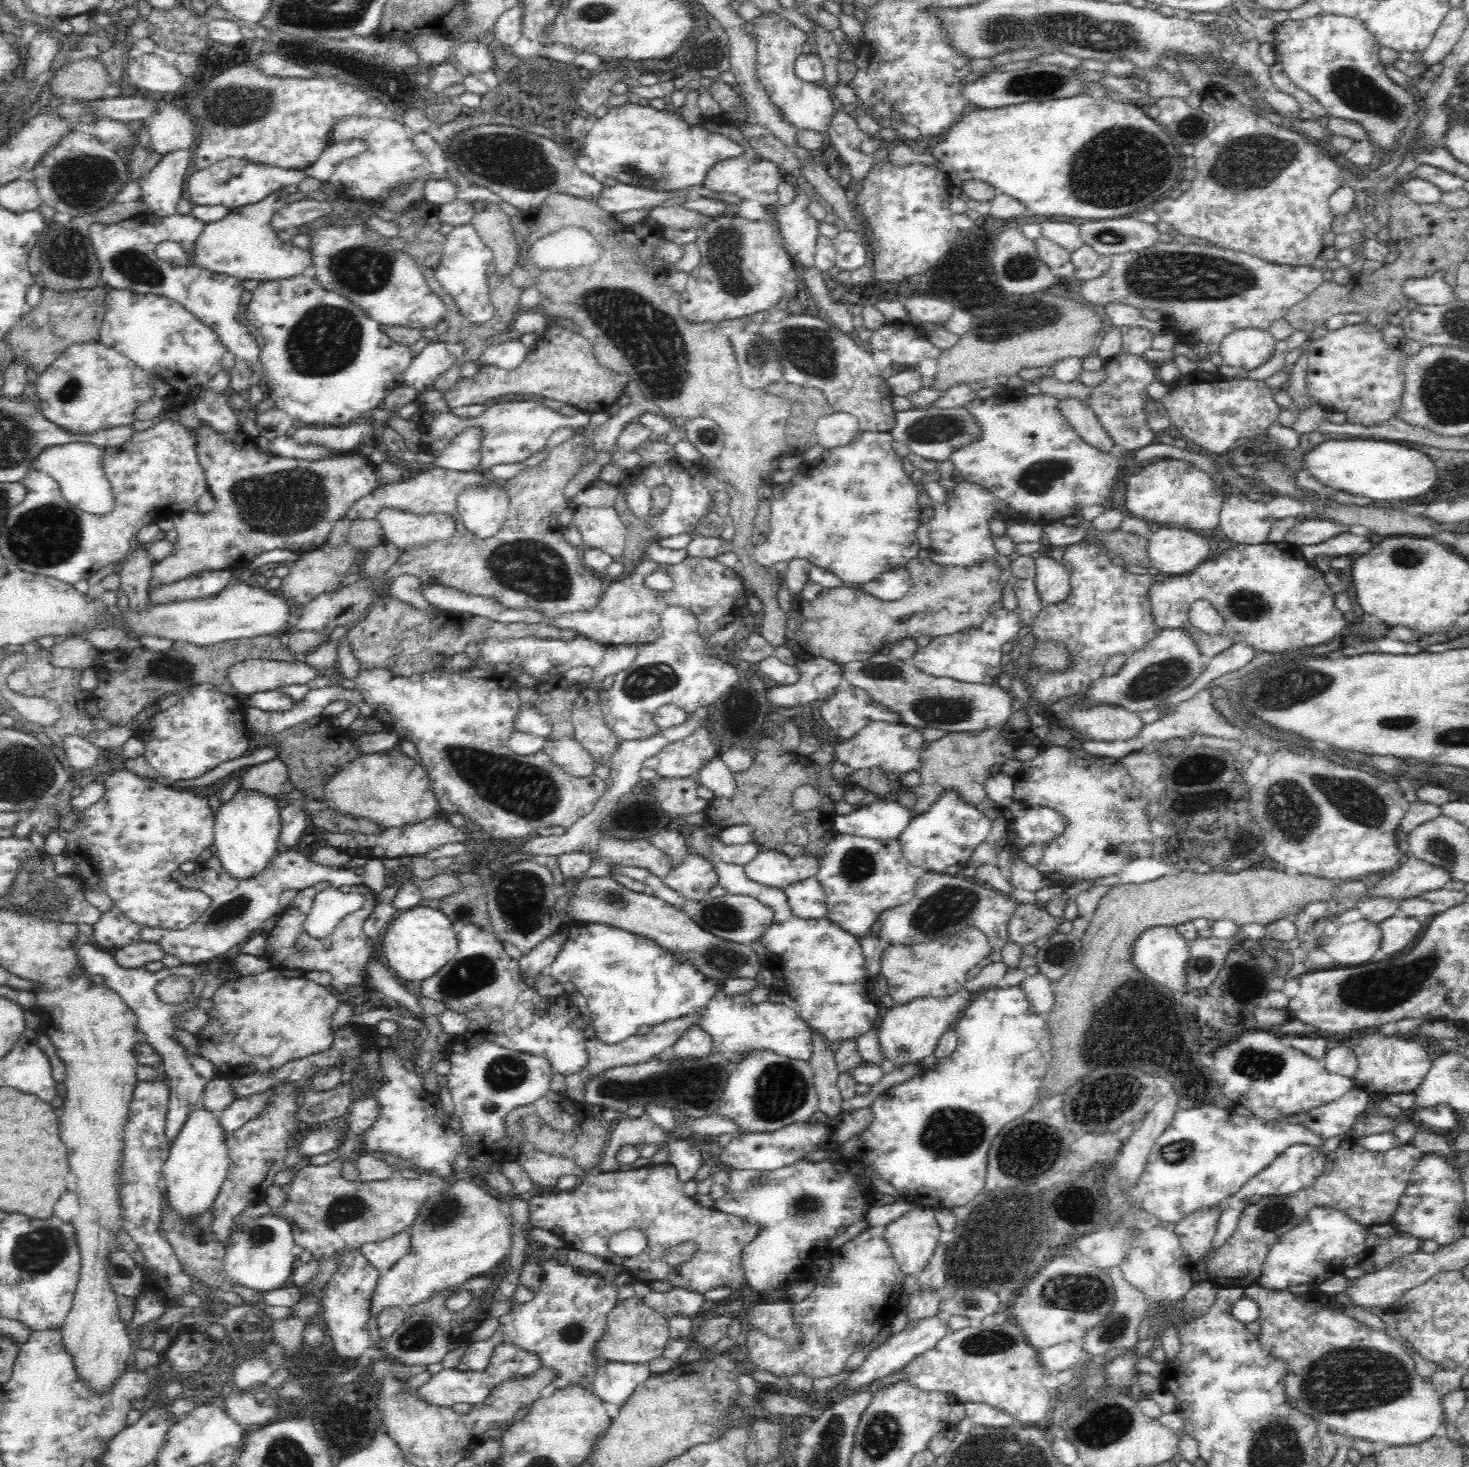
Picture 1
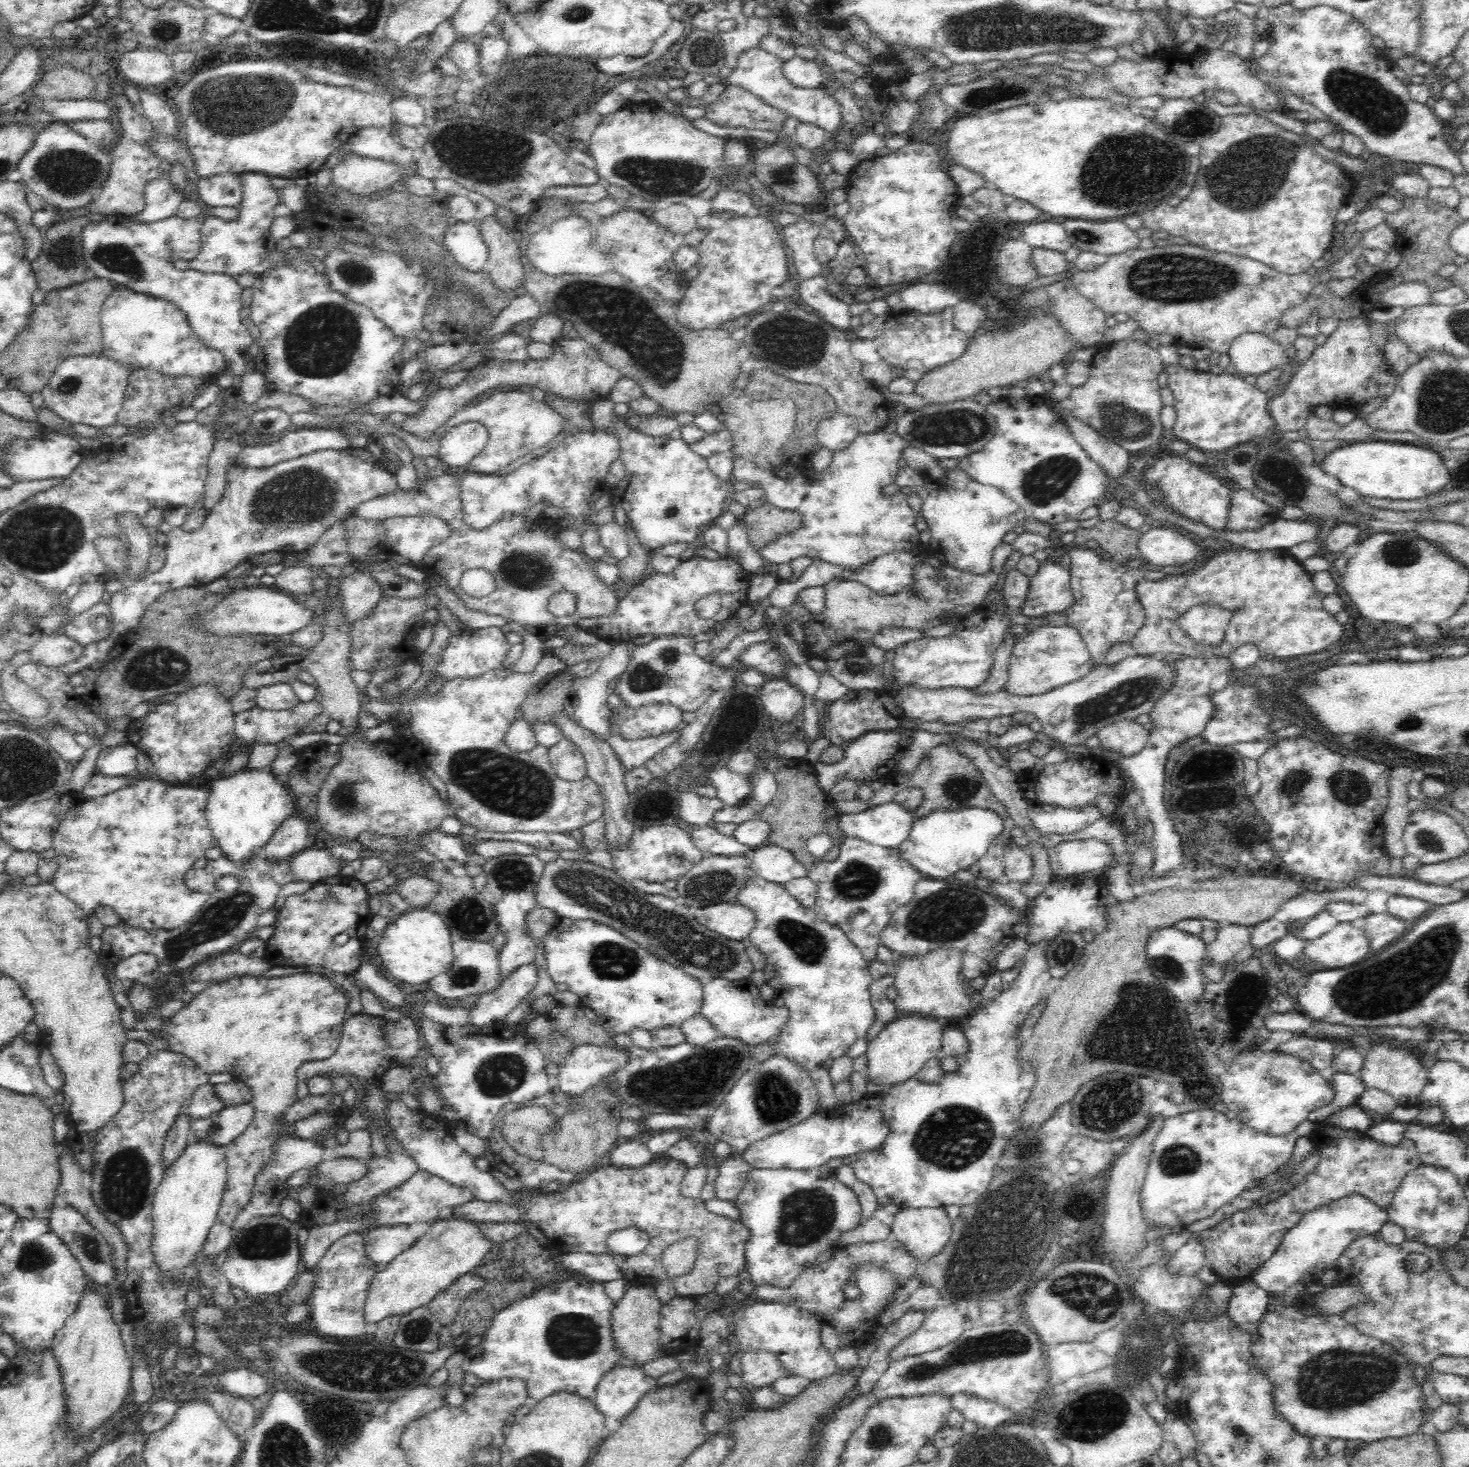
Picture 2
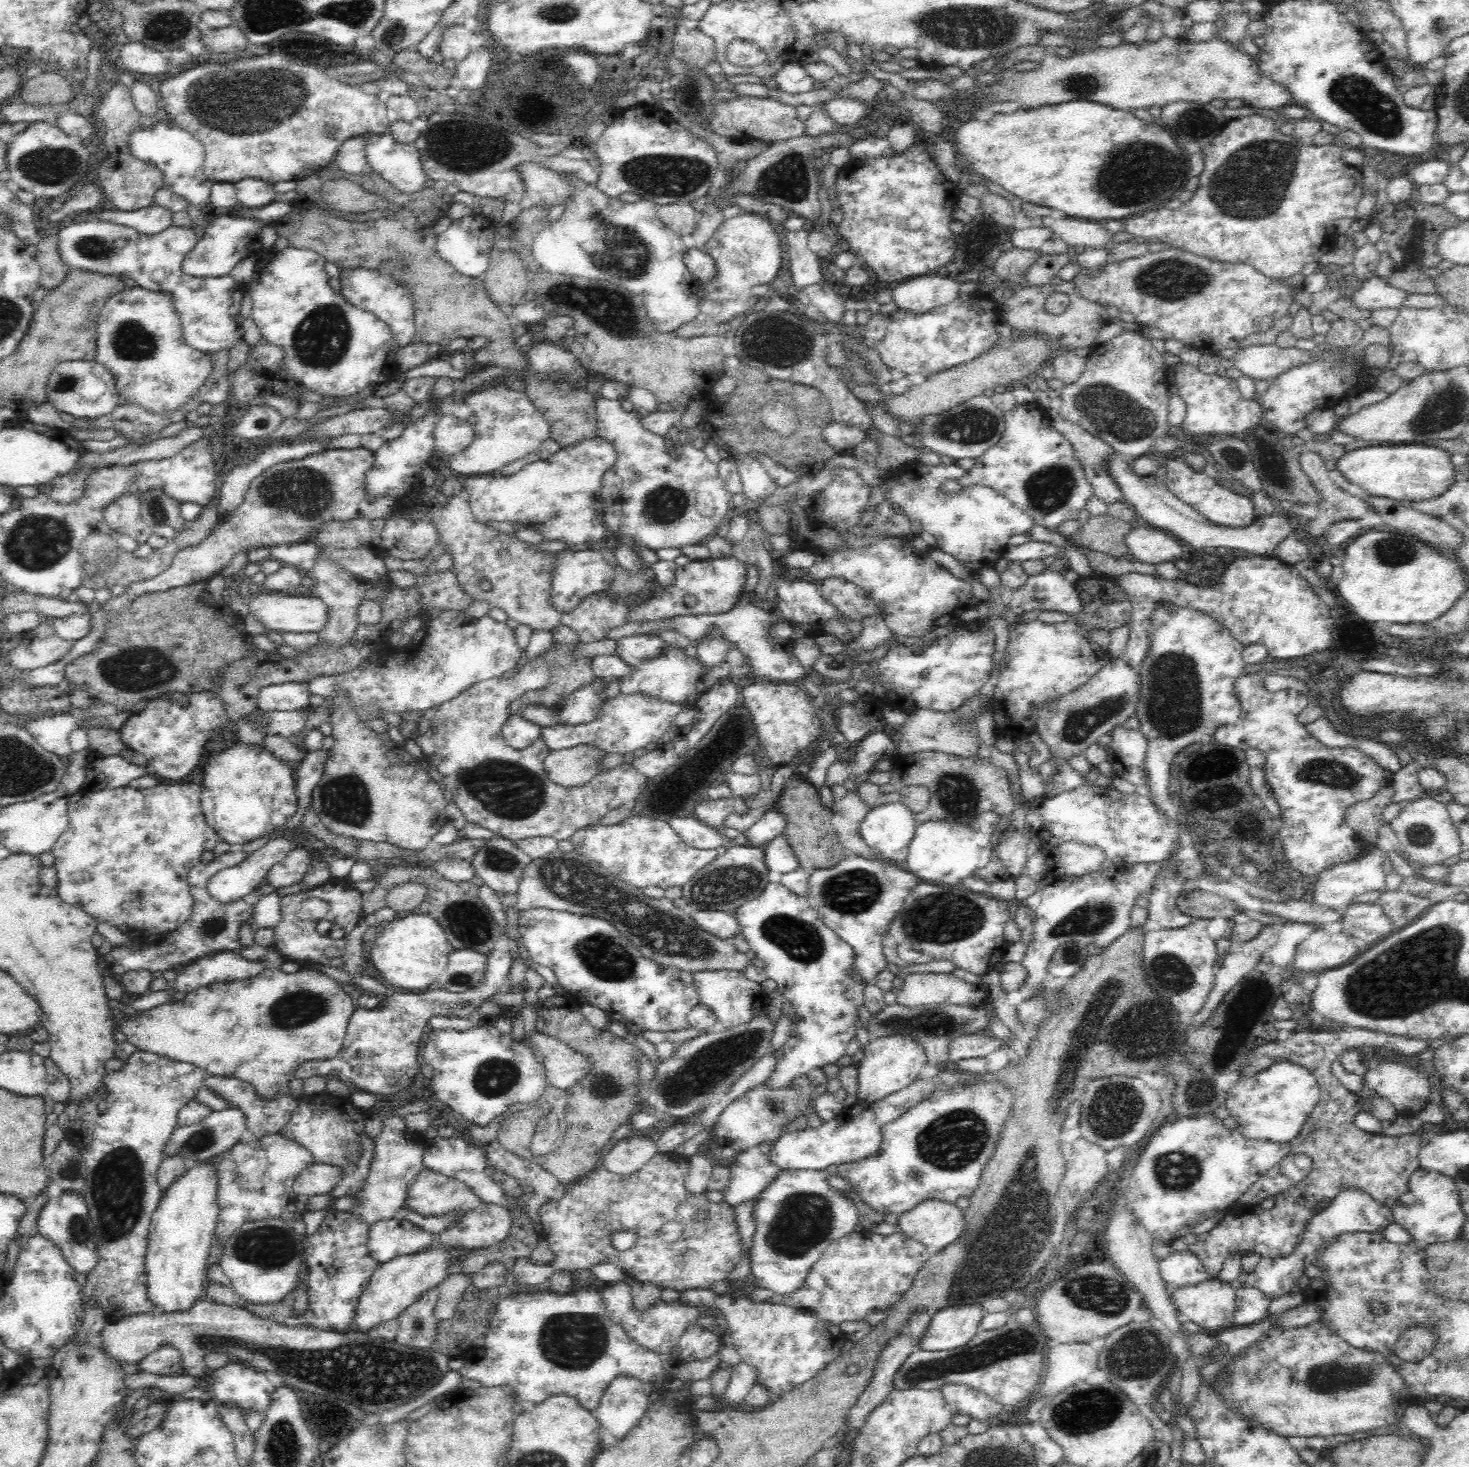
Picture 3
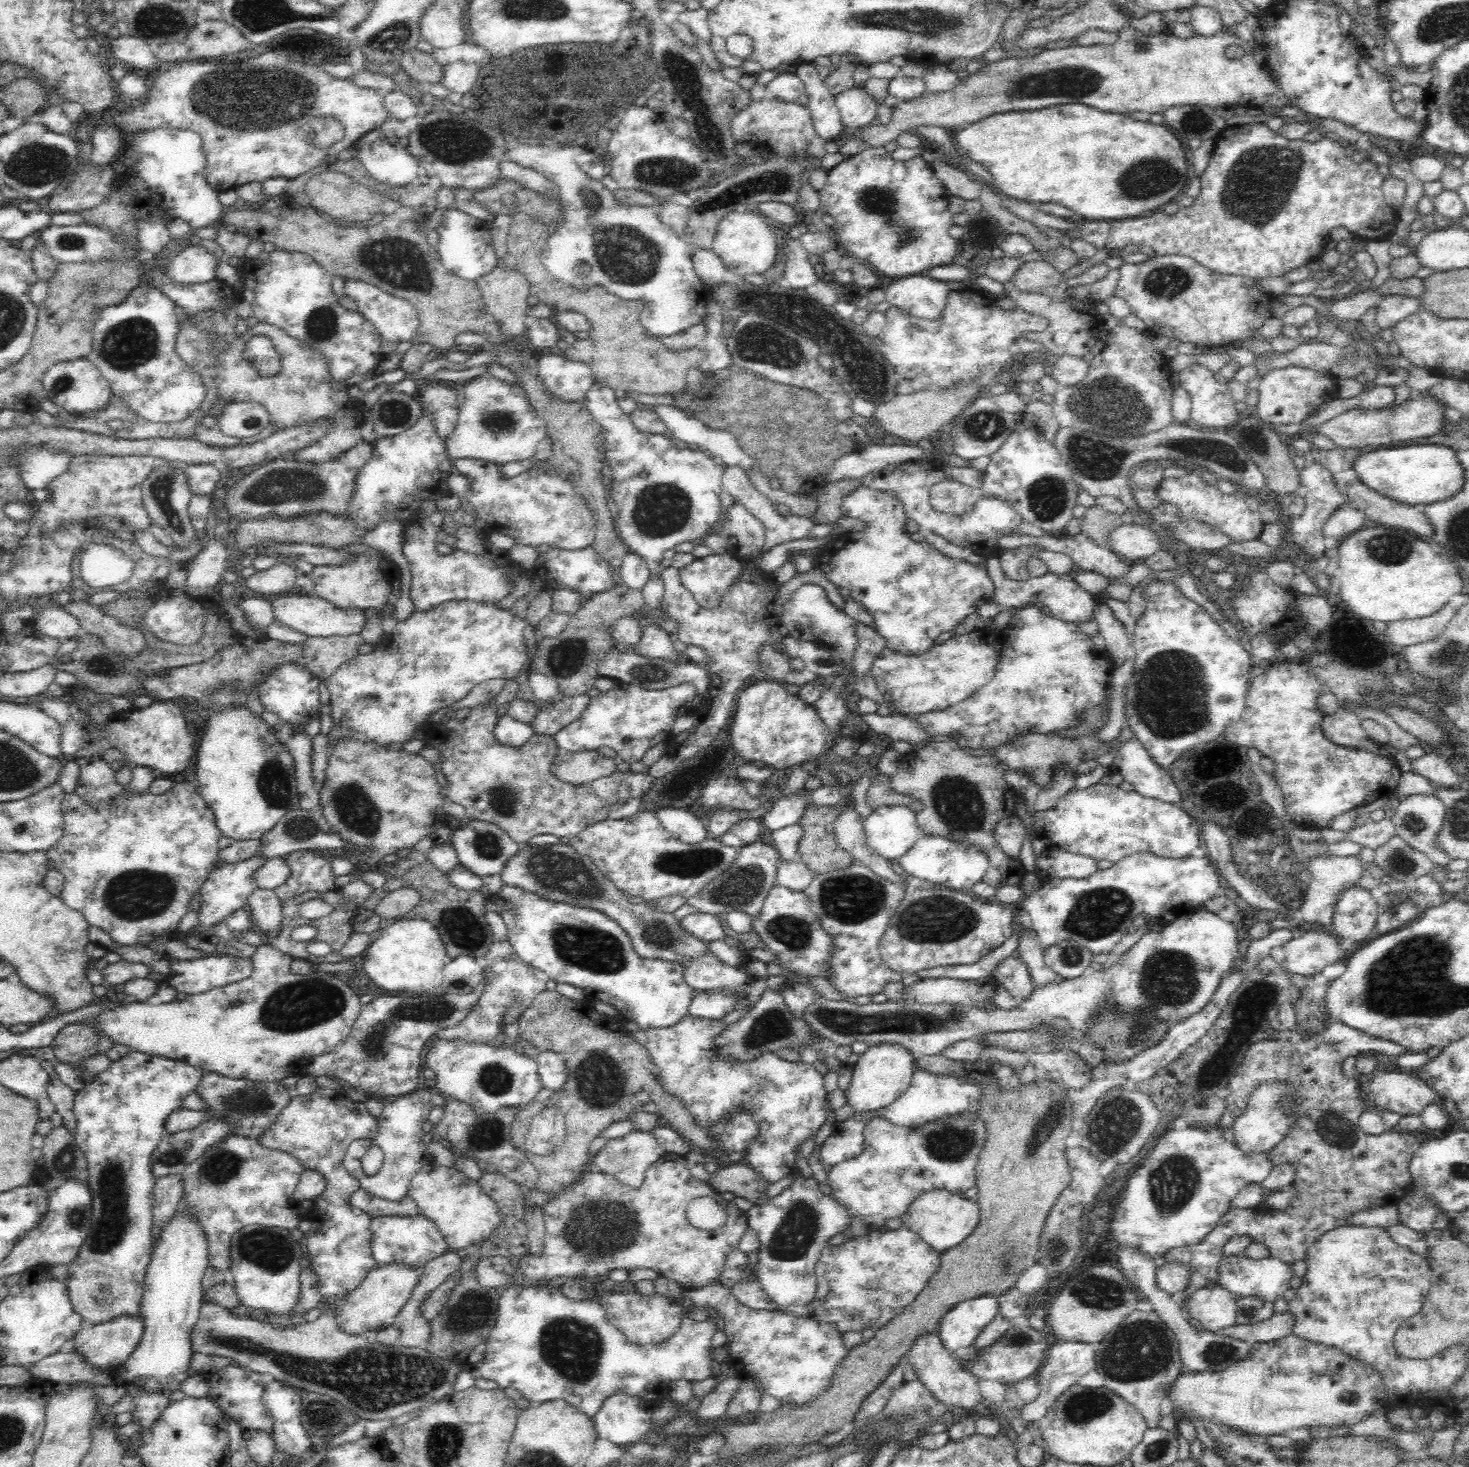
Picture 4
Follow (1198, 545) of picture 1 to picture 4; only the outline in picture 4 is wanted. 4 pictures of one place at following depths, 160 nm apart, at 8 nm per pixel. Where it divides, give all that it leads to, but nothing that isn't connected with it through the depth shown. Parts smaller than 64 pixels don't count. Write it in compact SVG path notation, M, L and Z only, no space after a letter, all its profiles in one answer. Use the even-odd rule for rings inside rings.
M1135 521L1114 528L1109 534L1108 548L1123 560L1142 562L1160 549L1160 540L1148 525Z

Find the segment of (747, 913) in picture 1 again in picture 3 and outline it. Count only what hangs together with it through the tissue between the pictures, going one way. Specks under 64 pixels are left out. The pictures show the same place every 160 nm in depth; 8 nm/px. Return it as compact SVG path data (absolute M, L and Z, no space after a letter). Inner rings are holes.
M719 910L690 911L690 916L702 930L720 939L733 938L739 932L734 913Z

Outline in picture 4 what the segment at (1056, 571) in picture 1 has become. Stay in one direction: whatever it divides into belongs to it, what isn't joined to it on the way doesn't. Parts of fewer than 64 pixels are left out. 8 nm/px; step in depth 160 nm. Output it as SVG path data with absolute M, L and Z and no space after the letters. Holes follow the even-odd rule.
M998 556L987 557L984 561L988 574L993 580L994 594L992 602L1002 608L1016 610L1022 606L1047 606L1050 615L1054 618L1080 626L1090 622L1093 618L1093 609L1096 608L1092 594L1086 592L1072 577L1059 577L1052 572L1041 577L1030 577L1025 581L1010 580L1005 577Z

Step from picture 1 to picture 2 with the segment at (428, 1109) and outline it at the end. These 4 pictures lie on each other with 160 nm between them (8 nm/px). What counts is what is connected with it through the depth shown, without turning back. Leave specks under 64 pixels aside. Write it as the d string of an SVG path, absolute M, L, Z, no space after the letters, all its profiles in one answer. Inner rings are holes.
M396 1100L396 1102L390 1101L389 1107L389 1114L386 1115L383 1121L387 1122L389 1120L391 1128L387 1129L387 1127L385 1127L385 1130L390 1130L391 1132L393 1132L393 1135L398 1139L398 1142L402 1146L404 1146L404 1148L408 1151L408 1154L411 1154L411 1157L416 1161L416 1164L418 1164L419 1166L419 1170L423 1170L428 1174L433 1174L434 1176L443 1178L446 1182L450 1182L454 1186L462 1186L464 1188L467 1188L473 1194L473 1198L476 1200L481 1200L484 1202L502 1202L510 1205L510 1207L512 1205L514 1205L514 1207L518 1207L518 1211L520 1211L519 1221L524 1224L526 1231L530 1233L532 1237L535 1238L538 1243L540 1243L540 1245L548 1245L545 1235L538 1228L536 1222L530 1222L530 1220L526 1220L525 1218L523 1218L523 1212L527 1209L527 1204L531 1203L531 1200L535 1196L548 1196L549 1194L562 1190L558 1183L553 1182L545 1184L544 1186L542 1186L542 1188L540 1187L540 1190L533 1189L533 1192L525 1189L521 1191L506 1190L506 1188L504 1188L504 1186L500 1184L500 1181L496 1180L491 1175L490 1171L481 1171L480 1169L478 1169L478 1166L475 1163L476 1157L468 1154L467 1152L464 1152L464 1150L462 1150L462 1148L458 1146L456 1139L453 1136L450 1136L450 1134L448 1134L446 1130L442 1130L442 1128L424 1128L424 1126L422 1126L422 1123L425 1114L421 1110L408 1110L408 1107L404 1105L404 1102L402 1100Z

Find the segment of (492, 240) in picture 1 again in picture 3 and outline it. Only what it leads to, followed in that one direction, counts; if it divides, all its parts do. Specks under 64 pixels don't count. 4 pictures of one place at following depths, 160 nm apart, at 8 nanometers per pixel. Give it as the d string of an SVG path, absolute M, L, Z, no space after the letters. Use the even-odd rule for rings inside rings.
M495 248L491 254L490 266L485 272L483 285L488 299L498 307L501 304L507 304L514 308L522 304L525 301L524 294L530 289L525 266L511 248L505 251Z

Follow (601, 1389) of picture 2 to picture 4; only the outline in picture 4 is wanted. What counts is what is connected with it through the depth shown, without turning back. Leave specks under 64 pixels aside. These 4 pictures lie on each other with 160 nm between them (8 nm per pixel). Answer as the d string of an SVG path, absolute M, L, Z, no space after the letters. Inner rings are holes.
M614 1394L592 1418L597 1438L614 1444L632 1444L652 1430L651 1417L642 1399Z

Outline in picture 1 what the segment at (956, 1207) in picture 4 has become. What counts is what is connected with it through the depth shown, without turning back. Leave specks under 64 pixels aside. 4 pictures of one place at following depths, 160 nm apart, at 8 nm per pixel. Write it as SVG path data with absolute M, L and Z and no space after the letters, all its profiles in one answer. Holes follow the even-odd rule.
M915 1207L908 1210L906 1214L900 1215L900 1218L896 1218L894 1222L883 1228L880 1233L887 1240L896 1262L900 1265L901 1272L905 1275L922 1271L933 1255L936 1245L940 1240L946 1238L936 1220L935 1210L925 1207Z

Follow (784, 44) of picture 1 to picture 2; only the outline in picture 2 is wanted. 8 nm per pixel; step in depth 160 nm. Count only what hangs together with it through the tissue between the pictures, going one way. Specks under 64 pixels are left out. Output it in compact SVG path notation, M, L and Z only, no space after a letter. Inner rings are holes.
M760 46L744 50L737 58L737 67L722 81L726 85L739 86L761 98L766 104L785 110L800 122L819 126L830 135L844 127L842 107L838 100L824 89L795 87L782 73L783 61Z

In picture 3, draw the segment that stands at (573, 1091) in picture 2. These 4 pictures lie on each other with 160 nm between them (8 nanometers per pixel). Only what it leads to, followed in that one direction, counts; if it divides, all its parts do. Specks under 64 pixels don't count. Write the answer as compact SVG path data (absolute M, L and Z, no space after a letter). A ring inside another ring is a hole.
M534 1032L531 1036L531 1042L542 1053L543 1060L541 1062L544 1067L547 1086L566 1091L567 1088L574 1086L588 1072L588 1059L584 1055L569 1049L560 1040Z

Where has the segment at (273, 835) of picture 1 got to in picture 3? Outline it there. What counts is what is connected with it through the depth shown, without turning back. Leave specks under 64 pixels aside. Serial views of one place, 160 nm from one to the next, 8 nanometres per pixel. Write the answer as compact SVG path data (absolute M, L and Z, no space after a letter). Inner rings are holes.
M236 740L231 746L208 757L201 785L201 808L206 823L223 842L243 845L276 831L297 812L296 785L296 774L290 763L266 750L262 742L246 744Z

